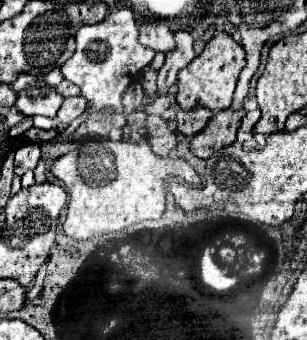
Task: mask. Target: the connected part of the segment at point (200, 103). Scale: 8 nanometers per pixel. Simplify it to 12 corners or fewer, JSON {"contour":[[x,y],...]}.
{"contour":[[217,33],[181,73],[183,111],[227,109],[245,51]]}

